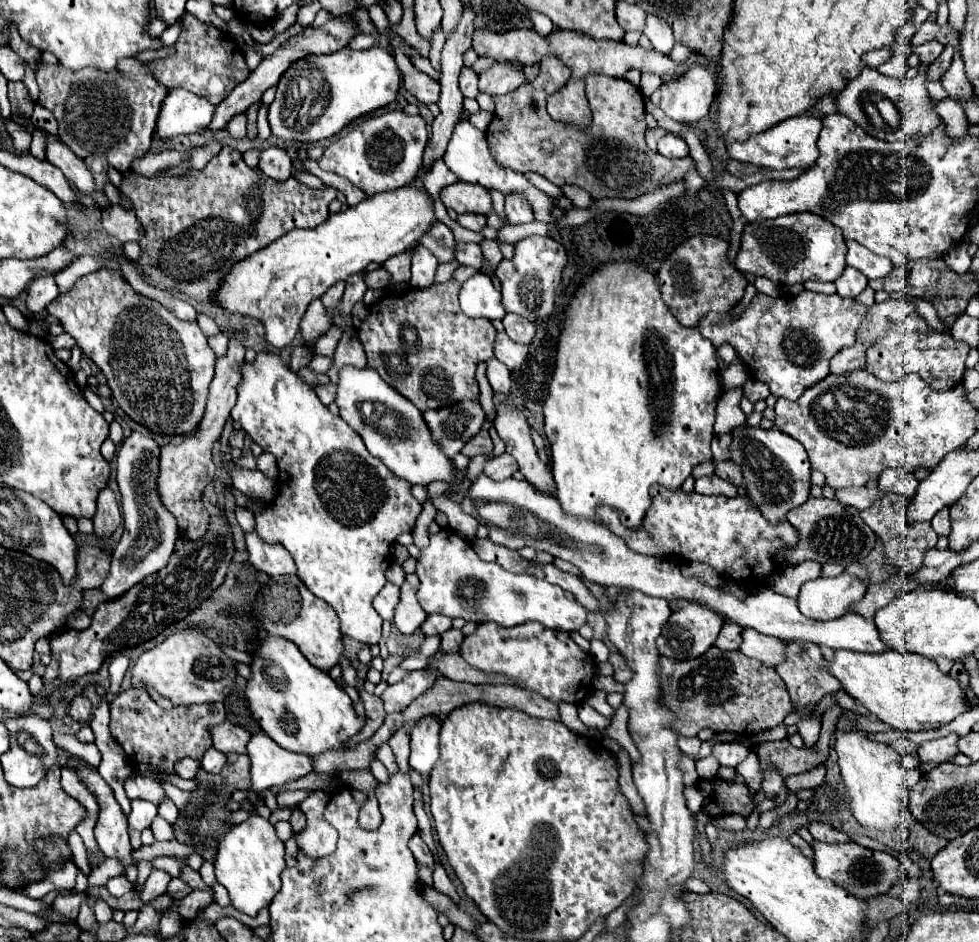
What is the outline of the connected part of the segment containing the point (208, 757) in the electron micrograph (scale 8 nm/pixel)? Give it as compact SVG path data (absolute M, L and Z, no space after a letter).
M211 748L211 750L205 752L205 756L203 756L203 760L201 760L201 766L203 766L207 772L217 774L217 772L221 772L221 768L225 766L225 762L227 762L227 756L225 756L223 752Z

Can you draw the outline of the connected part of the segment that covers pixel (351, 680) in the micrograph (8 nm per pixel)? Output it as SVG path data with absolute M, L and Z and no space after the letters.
M341 656L341 660L339 660L339 666L341 666L341 670L343 670L343 680L347 682L347 684L355 684L355 678L357 678L357 672L355 672L355 668L349 664L349 660L345 658L345 656Z

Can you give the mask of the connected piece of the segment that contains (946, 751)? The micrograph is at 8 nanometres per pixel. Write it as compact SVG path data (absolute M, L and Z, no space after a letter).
M949 734L945 738L937 738L937 740L931 740L931 742L923 742L917 748L919 762L921 764L929 764L929 762L943 764L943 762L949 762L953 756L959 754L957 740L959 740L957 734Z

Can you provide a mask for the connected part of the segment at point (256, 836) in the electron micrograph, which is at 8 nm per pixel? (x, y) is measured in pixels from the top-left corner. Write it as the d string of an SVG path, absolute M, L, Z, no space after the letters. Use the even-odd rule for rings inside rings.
M259 814L231 828L219 844L215 856L215 876L229 892L233 908L247 916L257 916L261 908L269 906L281 888L281 872L285 868L285 846L277 838L275 828Z

